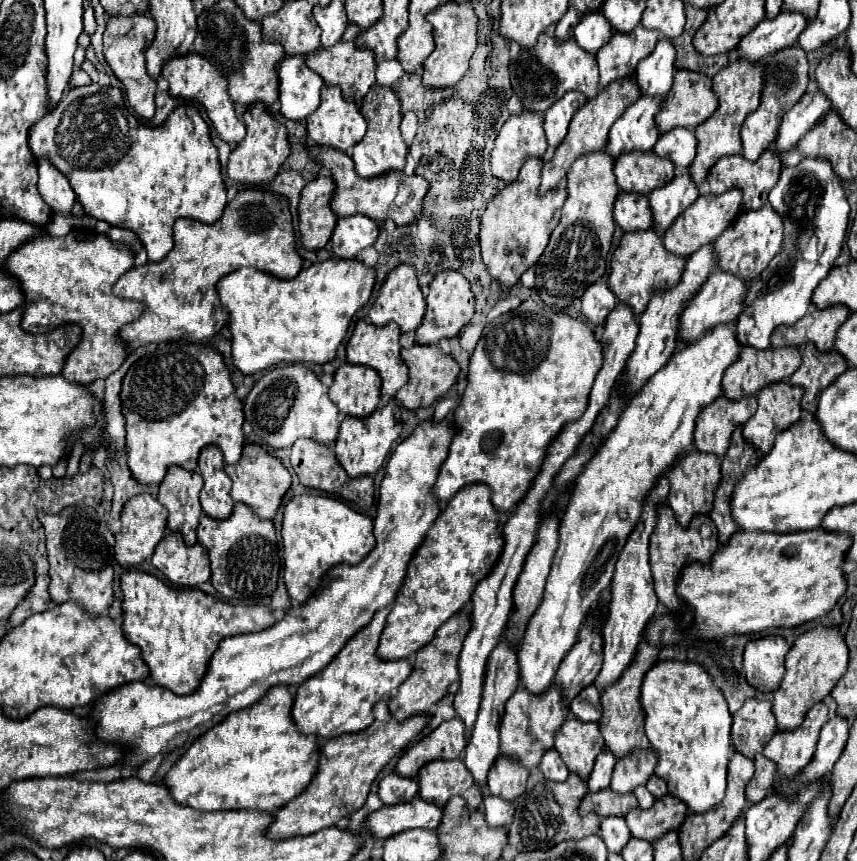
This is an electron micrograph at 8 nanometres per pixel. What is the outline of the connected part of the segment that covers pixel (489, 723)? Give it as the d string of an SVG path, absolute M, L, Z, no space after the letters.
M501 638L499 646L491 652L487 662L487 674L485 674L485 686L483 686L483 700L479 708L479 716L475 722L475 728L471 732L469 744L465 748L465 766L473 774L479 788L487 786L487 772L495 764L499 752L499 720L503 714L503 706L507 698L517 690L519 686L519 668L517 668L517 654L505 644L505 638Z

